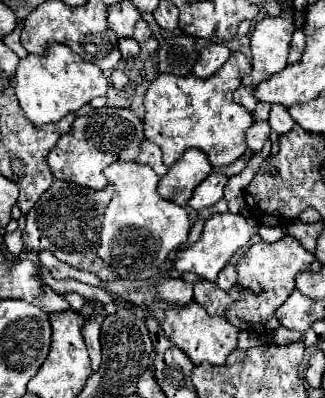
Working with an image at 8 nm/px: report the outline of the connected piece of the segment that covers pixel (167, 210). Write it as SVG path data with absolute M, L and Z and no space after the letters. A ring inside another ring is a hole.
M115 162L105 168L105 176L115 186L115 194L105 210L99 256L117 270L119 278L153 278L159 274L159 268L167 260L169 252L187 242L191 228L189 214L185 208L175 206L157 194L159 176L151 170L151 166Z

